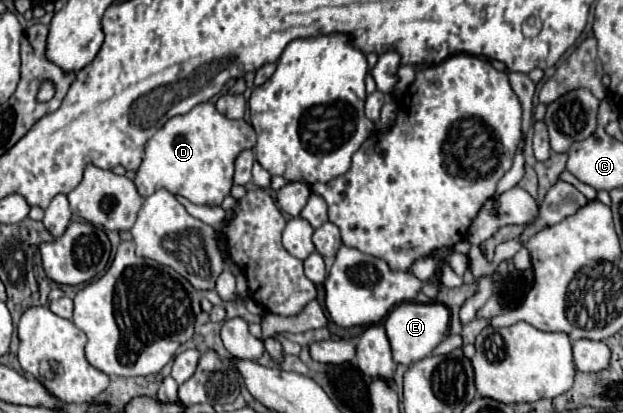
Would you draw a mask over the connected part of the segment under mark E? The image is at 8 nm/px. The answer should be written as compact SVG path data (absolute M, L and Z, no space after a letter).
M402 302L384 320L384 328L388 334L388 340L392 344L392 356L396 364L410 366L422 358L426 358L448 334L448 322L450 312L444 304L432 302L432 304L416 304L416 302Z

